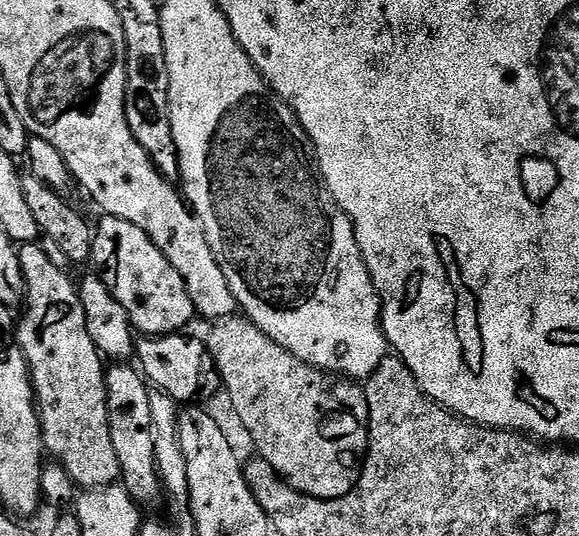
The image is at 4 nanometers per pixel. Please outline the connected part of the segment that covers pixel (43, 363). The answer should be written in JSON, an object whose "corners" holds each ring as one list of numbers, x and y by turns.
{"corners":[[24,244,19,247,20,264,24,279,26,280,26,305,23,307,24,319,19,319,18,329,16,332,16,341,20,344,20,351,24,353,24,359,28,362,28,371,32,373,32,388,36,392,36,408,40,412,40,427,44,433,44,449,55,461,60,463,62,468,66,468,66,472,70,472,70,476,76,481,77,487,80,488,97,488,113,485,120,478,120,465,118,464,118,456,114,456,114,443,110,441,110,424,108,423,108,389,104,383,104,375,106,373,106,362,99,350,97,350,94,340,90,340,90,332,86,332,86,312,82,308,82,300,80,299,80,291,75,281,71,282,69,275,61,270,54,258,47,254,40,247,40,244]]}

